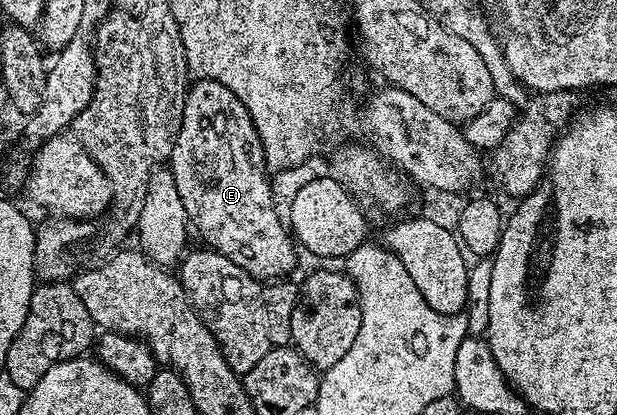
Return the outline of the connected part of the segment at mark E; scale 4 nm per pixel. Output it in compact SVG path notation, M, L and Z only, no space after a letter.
M199 79L194 83L189 85L186 101L184 102L184 108L182 110L182 121L178 127L178 133L174 135L174 145L170 151L168 161L170 173L176 178L176 190L180 194L180 202L184 202L187 221L192 225L193 231L195 228L195 230L207 240L203 241L205 241L213 251L224 254L224 258L236 262L236 266L240 266L249 276L254 277L255 280L259 282L273 282L279 278L289 277L291 275L289 272L293 270L294 263L298 260L297 254L294 253L296 244L292 239L291 233L288 231L287 225L284 223L283 217L282 220L278 217L278 208L274 205L274 192L270 189L269 178L266 177L266 175L268 175L268 169L266 159L264 158L262 143L256 134L256 126L244 106L244 102L240 102L240 98L236 98L236 94L232 94L232 90L228 90L228 86L220 86L220 82L216 82L215 80Z

